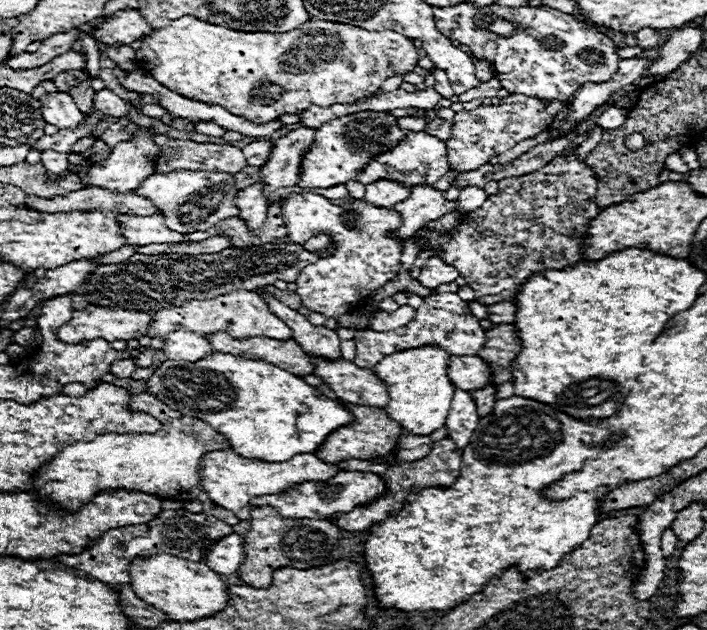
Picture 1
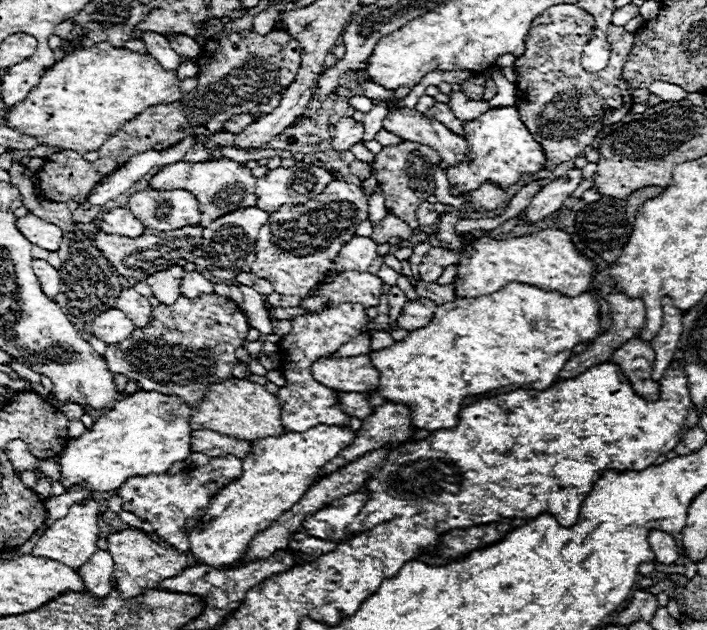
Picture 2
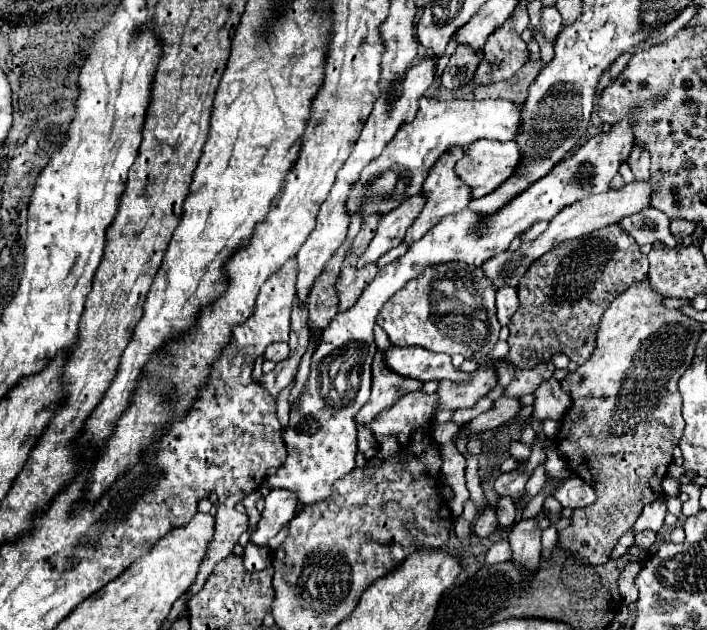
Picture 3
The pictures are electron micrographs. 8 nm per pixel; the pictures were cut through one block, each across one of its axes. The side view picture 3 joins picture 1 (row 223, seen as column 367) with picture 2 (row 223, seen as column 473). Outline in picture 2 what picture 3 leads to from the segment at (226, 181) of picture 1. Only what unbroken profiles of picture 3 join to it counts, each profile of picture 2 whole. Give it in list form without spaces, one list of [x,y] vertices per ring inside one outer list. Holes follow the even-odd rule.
[[[112,208],[102,214],[100,230],[106,234],[136,238],[144,232],[144,224],[128,208]]]

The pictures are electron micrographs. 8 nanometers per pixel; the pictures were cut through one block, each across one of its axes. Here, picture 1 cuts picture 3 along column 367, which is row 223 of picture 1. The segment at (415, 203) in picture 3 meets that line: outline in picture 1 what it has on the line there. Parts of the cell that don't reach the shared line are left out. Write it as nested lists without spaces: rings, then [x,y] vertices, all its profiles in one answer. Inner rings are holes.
[[[256,182],[238,192],[236,206],[240,208],[240,218],[248,222],[250,228],[260,228],[268,218],[268,196],[262,194],[264,182]]]

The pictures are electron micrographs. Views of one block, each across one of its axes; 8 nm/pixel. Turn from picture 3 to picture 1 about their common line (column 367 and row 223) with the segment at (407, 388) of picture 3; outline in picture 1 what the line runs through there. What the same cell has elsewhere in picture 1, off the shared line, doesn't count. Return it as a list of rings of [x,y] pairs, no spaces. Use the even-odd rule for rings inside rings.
[[[414,186],[412,194],[394,206],[402,212],[404,222],[398,228],[400,238],[410,238],[420,230],[426,222],[438,220],[448,212],[458,210],[456,200],[446,200],[444,192],[436,190],[434,186]]]

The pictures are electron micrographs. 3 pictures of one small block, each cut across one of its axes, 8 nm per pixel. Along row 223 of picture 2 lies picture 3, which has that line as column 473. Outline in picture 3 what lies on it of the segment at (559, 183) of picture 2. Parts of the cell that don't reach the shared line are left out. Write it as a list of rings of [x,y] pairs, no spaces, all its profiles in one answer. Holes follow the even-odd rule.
[[[486,508],[486,512],[478,516],[478,520],[476,520],[472,532],[474,532],[476,538],[482,540],[482,538],[488,538],[494,530],[496,530],[496,514],[494,514],[494,510]]]

